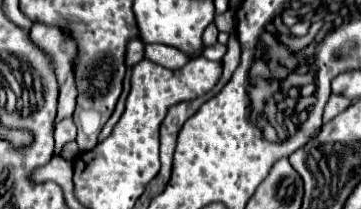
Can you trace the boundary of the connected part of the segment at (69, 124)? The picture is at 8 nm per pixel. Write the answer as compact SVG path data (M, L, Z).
M64 119L62 123L58 123L56 131L54 131L54 137L56 137L56 155L58 155L64 143L76 139L76 125L74 125L74 121L72 119Z

